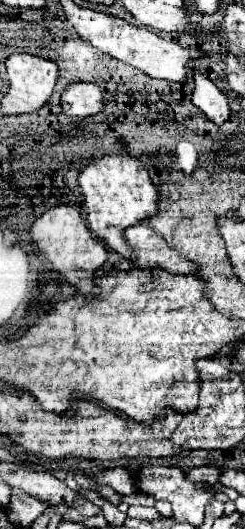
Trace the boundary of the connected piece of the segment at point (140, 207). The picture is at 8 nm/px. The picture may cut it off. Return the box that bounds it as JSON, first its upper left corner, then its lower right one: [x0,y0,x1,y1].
[78,154,158,258]

